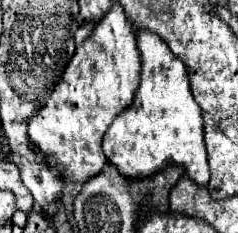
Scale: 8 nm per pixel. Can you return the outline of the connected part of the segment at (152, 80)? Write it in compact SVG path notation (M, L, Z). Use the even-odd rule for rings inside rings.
M137 30L135 40L141 56L141 82L133 104L127 106L105 132L103 152L107 160L129 178L153 176L169 162L175 162L185 166L189 178L205 186L209 182L209 166L203 142L203 112L191 96L189 70L155 32Z

